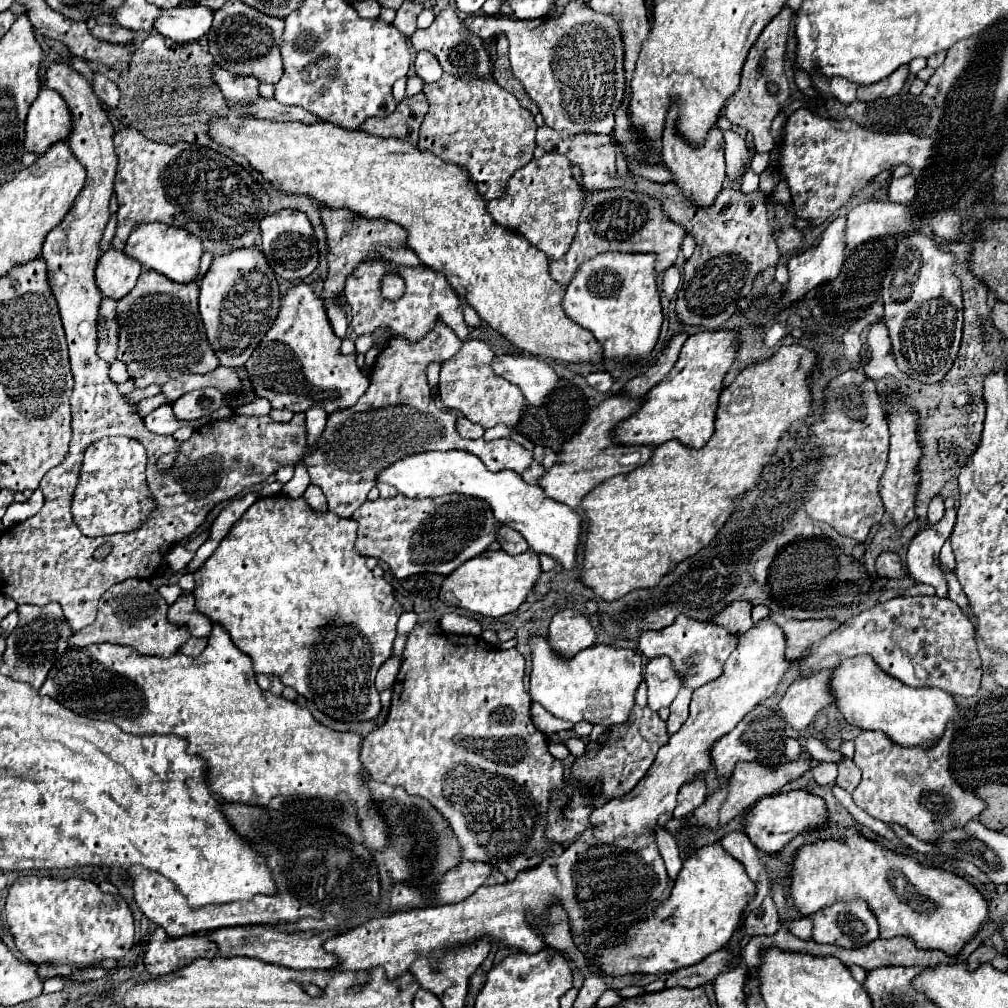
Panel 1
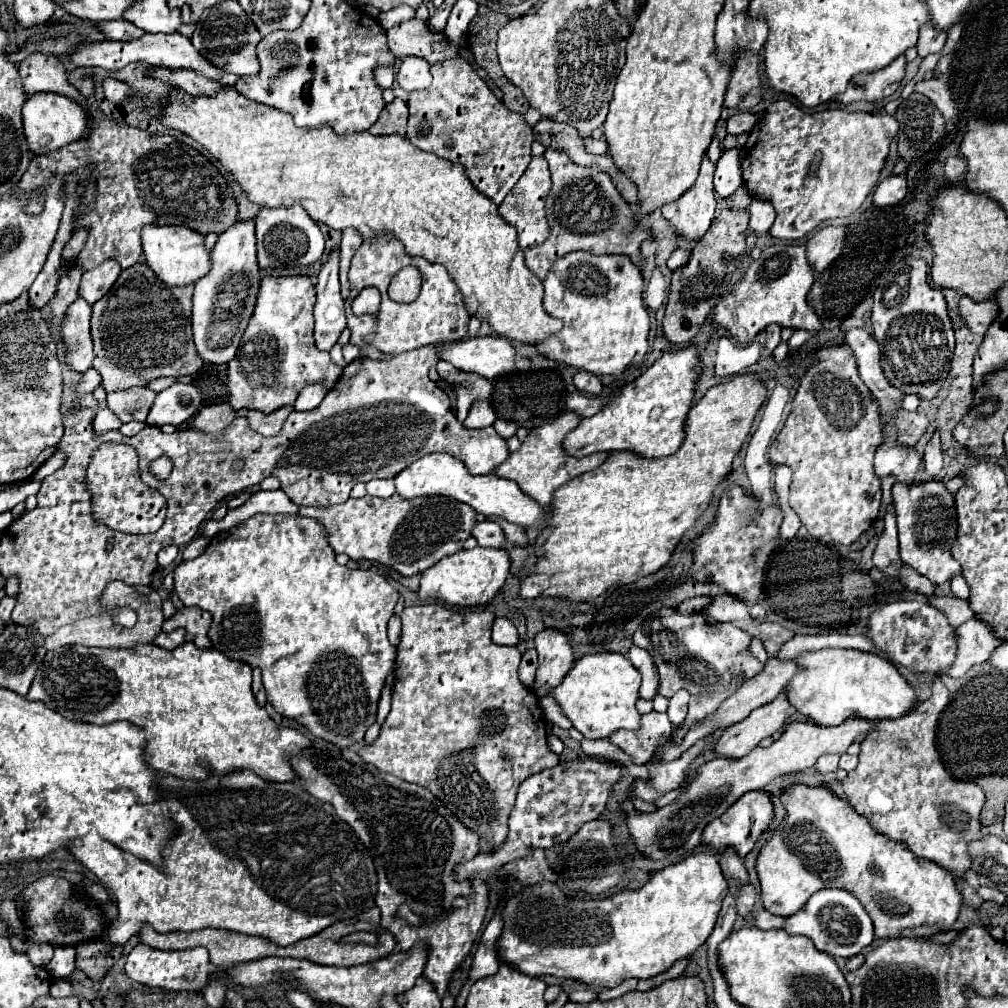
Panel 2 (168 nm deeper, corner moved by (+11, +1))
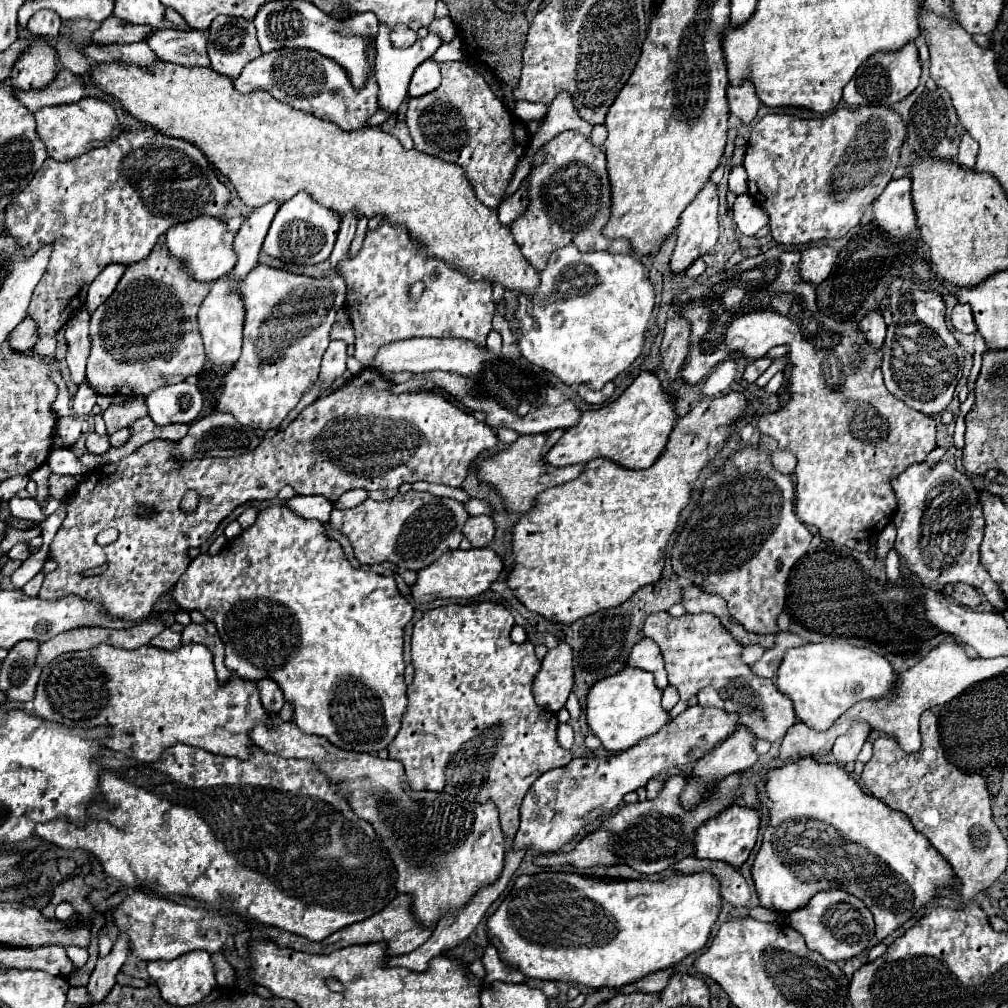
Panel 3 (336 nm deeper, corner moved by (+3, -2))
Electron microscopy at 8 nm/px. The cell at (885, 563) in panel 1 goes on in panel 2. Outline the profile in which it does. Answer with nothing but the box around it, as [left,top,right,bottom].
[902,566,936,596]

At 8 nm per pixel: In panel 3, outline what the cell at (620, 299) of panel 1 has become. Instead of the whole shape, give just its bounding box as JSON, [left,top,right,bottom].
[516,245,654,389]

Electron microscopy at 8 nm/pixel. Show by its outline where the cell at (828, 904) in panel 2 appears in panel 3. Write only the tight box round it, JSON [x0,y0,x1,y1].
[788,889,874,963]

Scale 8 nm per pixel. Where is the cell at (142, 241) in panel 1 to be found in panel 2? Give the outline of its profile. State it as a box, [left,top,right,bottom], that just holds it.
[142,226,210,286]

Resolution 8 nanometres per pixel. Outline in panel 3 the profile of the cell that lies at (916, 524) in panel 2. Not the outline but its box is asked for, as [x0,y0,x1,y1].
[892,463,1006,611]

